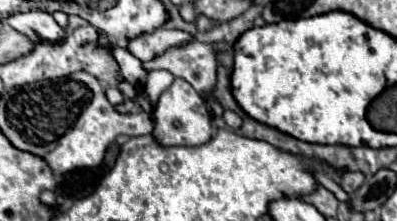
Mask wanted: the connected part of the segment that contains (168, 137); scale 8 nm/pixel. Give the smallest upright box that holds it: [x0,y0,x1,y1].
[153,78,213,146]

